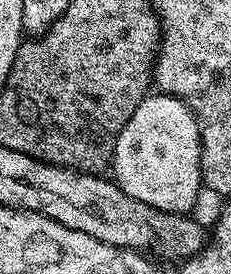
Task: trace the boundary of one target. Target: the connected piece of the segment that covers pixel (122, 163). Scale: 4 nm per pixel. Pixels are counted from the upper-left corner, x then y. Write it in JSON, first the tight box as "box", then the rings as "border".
{"box":[113,92,203,214],"border":[[[159,92],[144,98],[119,133],[113,154],[113,172],[113,179],[120,190],[140,203],[150,204],[151,207],[170,211],[172,214],[189,213],[203,187],[200,129],[189,106],[180,98]]]}

